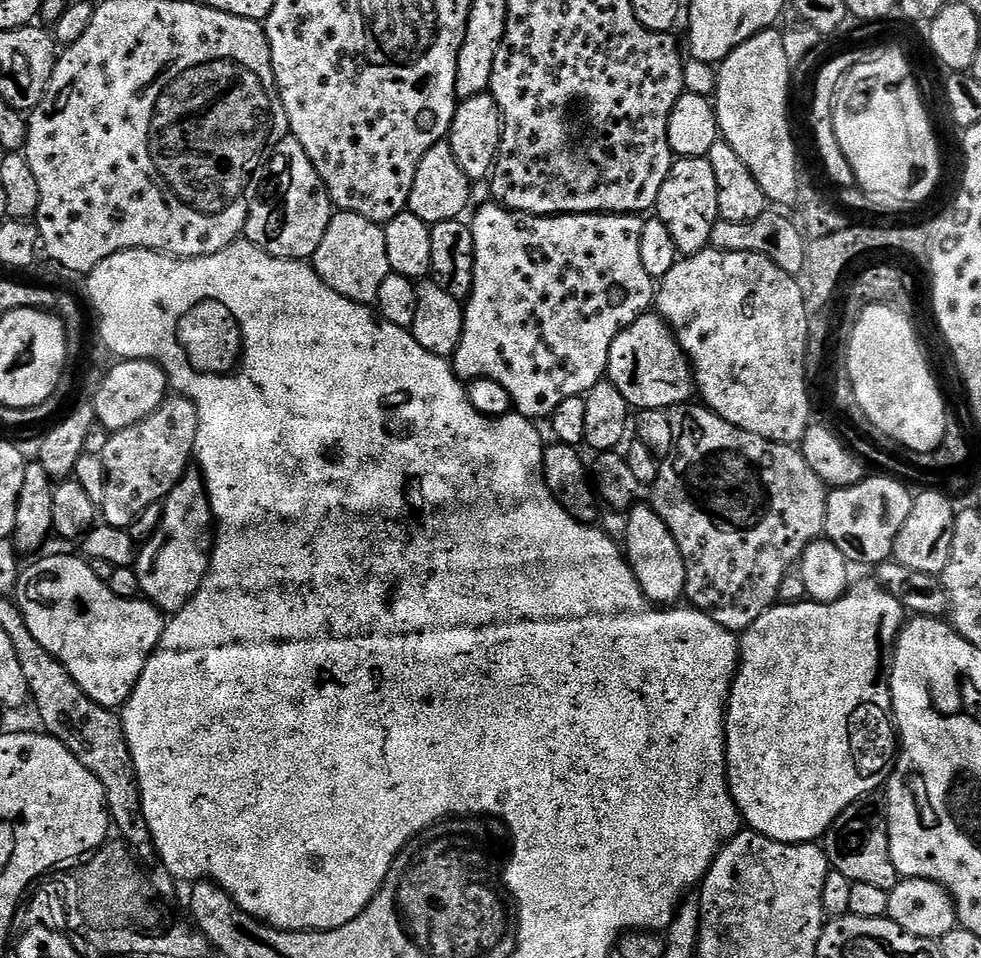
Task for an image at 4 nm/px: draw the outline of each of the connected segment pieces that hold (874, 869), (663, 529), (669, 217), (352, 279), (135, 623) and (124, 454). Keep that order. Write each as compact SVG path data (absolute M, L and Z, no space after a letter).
M873 794L854 801L849 808L831 824L822 837L822 847L831 871L842 874L853 884L867 882L870 886L882 886L891 892L898 882L896 867L890 858L888 837L888 809L883 799Z
M633 503L627 509L628 525L622 543L622 551L628 557L628 565L642 590L642 594L651 604L672 606L676 600L685 595L686 566L682 558L682 550L678 550L678 542L674 542L674 534L670 534L670 526L658 518L651 503Z
M686 156L673 163L666 182L658 194L655 215L670 230L674 246L681 257L693 256L712 242L712 231L720 219L718 210L718 182L714 179L714 166L703 156Z
M337 211L333 215L310 263L322 282L330 286L330 290L369 306L375 305L382 281L392 273L390 258L386 258L386 234L383 227L353 212Z
M41 555L39 558L41 560L36 560L33 562L32 565L25 567L23 571L20 573L20 580L17 582L16 589L14 591L14 600L18 603L20 610L22 614L25 616L25 622L26 626L29 627L29 632L42 644L43 647L46 648L54 656L54 658L60 660L62 666L66 668L70 672L70 677L74 678L74 682L78 684L82 688L82 690L85 691L85 694L87 694L90 699L93 699L94 702L100 704L103 707L113 709L113 710L120 710L123 709L124 705L128 703L129 698L132 696L132 691L134 690L134 686L138 682L138 678L142 678L142 670L146 670L146 662L148 659L151 658L153 652L156 651L156 647L158 646L158 642L162 638L162 634L164 633L164 625L166 623L166 616L165 613L161 612L159 608L156 607L155 604L152 603L151 600L147 598L137 598L135 600L127 600L126 598L118 598L118 594L114 594L114 590L110 590L110 586L108 585L108 582L106 580L103 580L102 578L98 578L98 574L94 574L94 570L92 569L91 563L87 559L81 558L79 555L76 556L44 556Z
M179 394L165 398L159 410L142 422L111 433L102 457L106 466L103 523L128 529L146 506L161 503L170 495L193 463L197 434L198 410L192 400Z

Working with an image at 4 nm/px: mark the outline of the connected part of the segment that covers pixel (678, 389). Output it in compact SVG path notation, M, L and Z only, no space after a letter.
M659 314L638 317L630 327L624 328L610 346L607 379L636 410L659 408L667 410L689 403L697 391L692 375L692 364L676 340L671 326Z

